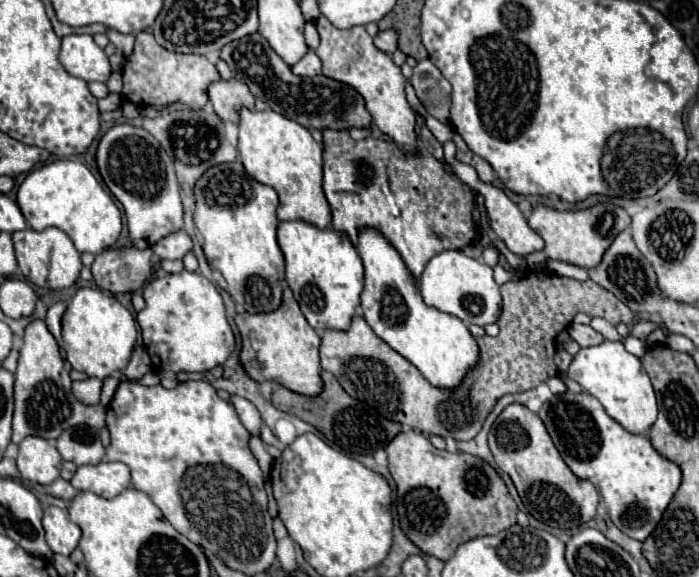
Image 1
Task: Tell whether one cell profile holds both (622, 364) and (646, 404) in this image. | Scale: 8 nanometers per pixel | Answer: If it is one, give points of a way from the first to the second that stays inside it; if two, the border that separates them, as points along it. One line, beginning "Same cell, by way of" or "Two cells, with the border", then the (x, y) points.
Same cell, by way of (632, 386)

